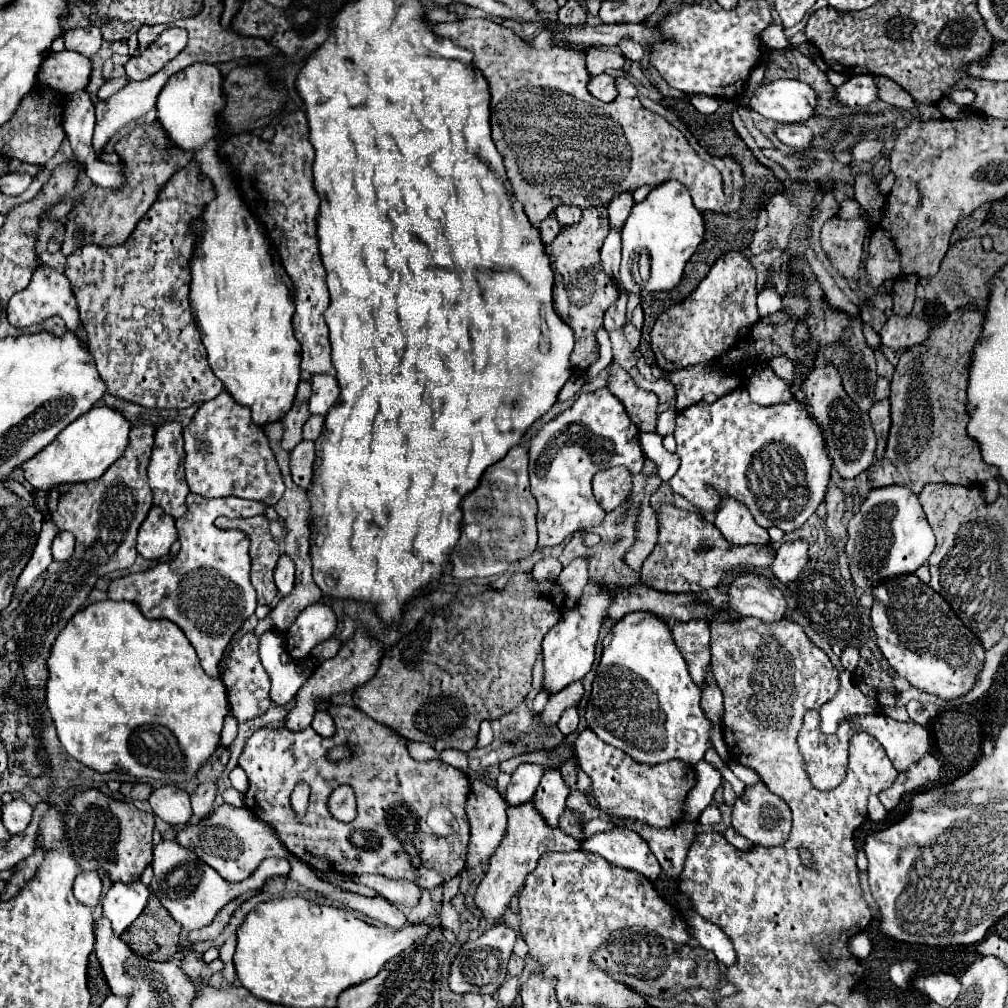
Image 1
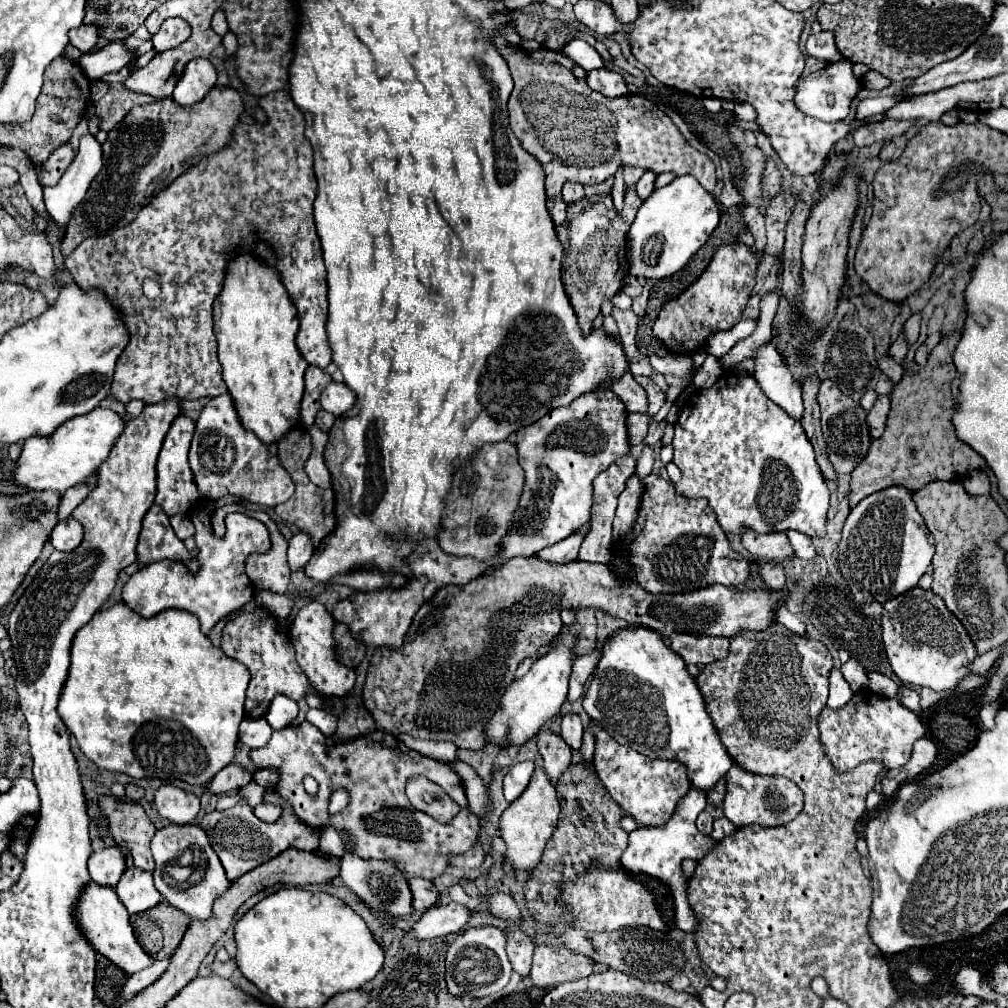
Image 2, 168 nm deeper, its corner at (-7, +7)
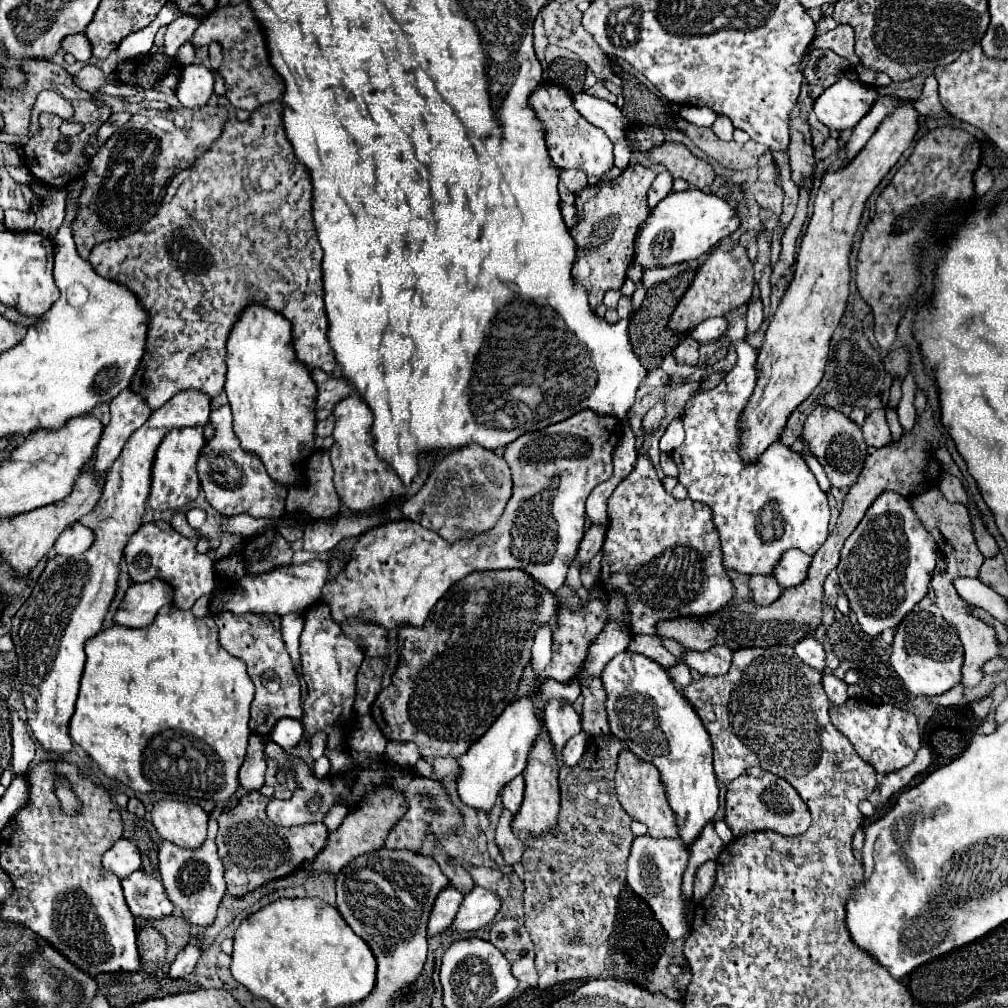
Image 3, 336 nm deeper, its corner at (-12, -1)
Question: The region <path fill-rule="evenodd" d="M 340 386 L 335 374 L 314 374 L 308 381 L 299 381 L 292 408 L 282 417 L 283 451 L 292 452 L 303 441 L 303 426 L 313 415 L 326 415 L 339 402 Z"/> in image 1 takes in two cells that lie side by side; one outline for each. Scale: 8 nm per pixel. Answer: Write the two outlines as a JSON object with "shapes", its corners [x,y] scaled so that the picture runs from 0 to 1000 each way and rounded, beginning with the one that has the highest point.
{"shapes":[[[[312,371],[307,377],[309,393],[307,408],[311,412],[323,412],[325,407],[336,399],[337,383],[332,371]]],[[[297,378],[290,405],[280,414],[281,434],[279,442],[281,447],[290,448],[294,441],[301,438],[301,423],[308,415],[307,396],[309,383],[306,378]]]]}

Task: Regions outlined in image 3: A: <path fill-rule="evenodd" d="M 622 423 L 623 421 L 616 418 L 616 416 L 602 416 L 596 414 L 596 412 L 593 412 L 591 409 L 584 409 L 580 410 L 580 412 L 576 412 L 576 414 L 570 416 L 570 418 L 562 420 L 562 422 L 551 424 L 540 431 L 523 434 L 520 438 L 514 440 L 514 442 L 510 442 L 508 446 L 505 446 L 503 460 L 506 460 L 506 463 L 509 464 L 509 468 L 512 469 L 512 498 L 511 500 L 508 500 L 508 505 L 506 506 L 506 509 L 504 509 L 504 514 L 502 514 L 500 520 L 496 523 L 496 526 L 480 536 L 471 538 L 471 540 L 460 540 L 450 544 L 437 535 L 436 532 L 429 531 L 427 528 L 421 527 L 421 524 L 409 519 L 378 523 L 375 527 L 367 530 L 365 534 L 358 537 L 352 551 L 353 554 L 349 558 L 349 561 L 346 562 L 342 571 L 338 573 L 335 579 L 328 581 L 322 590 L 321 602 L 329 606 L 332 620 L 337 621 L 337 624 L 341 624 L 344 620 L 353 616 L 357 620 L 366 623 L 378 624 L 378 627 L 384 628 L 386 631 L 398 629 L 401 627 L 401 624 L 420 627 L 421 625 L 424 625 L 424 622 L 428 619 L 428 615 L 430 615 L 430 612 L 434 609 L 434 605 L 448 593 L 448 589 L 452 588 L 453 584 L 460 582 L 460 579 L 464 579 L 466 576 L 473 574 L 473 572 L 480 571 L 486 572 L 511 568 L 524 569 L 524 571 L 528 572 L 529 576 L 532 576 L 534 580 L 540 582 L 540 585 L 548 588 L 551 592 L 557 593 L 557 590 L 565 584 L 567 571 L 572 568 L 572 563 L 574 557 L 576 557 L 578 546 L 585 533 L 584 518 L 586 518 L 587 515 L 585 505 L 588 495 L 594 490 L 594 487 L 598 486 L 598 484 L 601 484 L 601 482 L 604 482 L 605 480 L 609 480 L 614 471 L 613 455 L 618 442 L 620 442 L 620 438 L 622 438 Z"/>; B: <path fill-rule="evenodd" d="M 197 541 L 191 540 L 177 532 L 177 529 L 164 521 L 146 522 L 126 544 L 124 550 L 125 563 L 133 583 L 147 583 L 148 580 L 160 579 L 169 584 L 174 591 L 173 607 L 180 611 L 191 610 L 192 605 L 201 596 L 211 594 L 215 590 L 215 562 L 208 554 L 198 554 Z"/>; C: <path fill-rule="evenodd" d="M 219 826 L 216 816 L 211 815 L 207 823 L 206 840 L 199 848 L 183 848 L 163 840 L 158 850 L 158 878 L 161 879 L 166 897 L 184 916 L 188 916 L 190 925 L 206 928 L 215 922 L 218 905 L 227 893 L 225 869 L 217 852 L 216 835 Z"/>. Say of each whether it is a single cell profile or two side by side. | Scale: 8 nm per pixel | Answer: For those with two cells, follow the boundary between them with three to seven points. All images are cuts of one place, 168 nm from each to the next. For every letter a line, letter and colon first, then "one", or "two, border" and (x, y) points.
A: one
B: one
C: one

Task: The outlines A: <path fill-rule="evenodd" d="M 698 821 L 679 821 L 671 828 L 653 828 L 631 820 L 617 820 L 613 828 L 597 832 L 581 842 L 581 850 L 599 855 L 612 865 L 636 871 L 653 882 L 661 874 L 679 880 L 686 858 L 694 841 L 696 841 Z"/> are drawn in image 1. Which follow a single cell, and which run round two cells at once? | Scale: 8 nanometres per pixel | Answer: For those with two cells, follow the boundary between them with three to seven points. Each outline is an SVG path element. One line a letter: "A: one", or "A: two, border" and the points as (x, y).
A: two, border (614, 825), (621, 825), (635, 830), (646, 841), (662, 872)

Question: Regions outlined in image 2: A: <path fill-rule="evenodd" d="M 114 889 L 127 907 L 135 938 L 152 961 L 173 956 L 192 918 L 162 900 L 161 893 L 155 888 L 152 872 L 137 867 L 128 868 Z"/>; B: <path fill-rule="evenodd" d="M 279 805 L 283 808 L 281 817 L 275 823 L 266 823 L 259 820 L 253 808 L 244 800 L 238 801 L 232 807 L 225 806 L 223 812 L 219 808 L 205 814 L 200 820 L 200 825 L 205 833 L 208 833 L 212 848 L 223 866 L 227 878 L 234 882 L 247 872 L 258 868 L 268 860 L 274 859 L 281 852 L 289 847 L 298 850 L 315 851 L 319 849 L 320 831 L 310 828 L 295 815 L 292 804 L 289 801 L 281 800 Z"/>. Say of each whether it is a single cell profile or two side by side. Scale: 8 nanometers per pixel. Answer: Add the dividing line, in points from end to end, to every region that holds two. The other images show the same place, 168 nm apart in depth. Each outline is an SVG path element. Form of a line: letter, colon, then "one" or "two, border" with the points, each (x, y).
A: two, border (162, 901), (144, 911), (130, 915)
B: one

